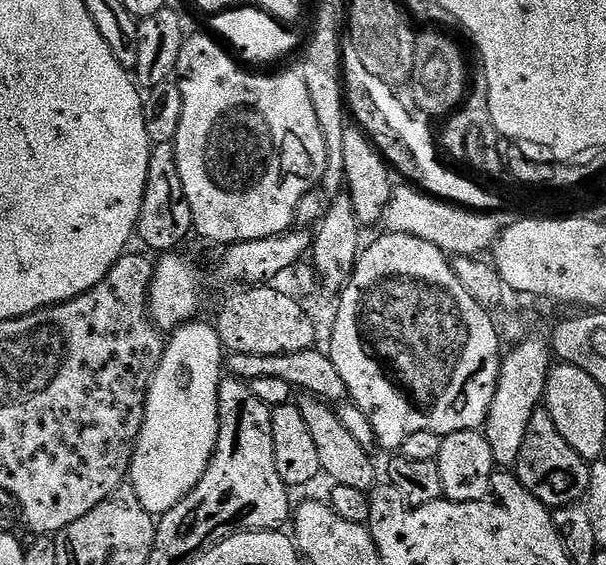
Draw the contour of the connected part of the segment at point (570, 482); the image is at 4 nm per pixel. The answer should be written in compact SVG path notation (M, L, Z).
M546 408L533 412L533 420L529 420L525 440L521 443L521 456L517 456L513 473L520 484L548 508L574 506L587 497L590 482L588 459L577 456L577 452L565 444L565 436L557 432L557 424L553 424L553 416Z

